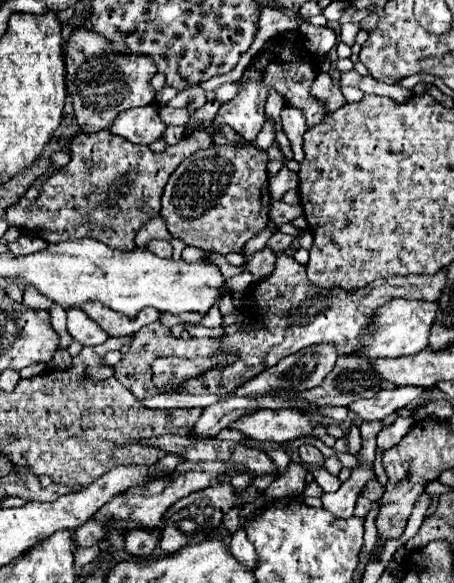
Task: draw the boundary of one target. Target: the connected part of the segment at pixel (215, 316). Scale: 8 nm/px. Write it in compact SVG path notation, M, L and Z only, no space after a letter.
M216 302L214 307L206 313L206 317L198 323L198 325L204 325L204 327L220 327L222 325L222 313L220 313L219 303Z

